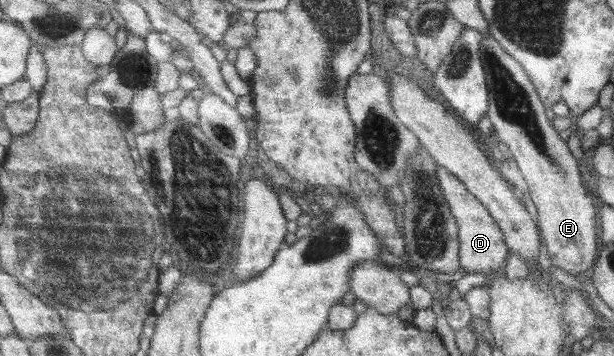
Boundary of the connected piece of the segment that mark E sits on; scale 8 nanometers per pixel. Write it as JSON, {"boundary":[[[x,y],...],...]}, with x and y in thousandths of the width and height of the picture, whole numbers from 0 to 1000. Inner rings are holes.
{"boundary":[[[783,101],[779,126],[779,152],[785,197],[788,199],[795,301],[792,326],[800,348],[801,371],[809,390],[824,407],[831,424],[832,447],[844,469],[858,522],[858,545],[865,556],[876,621],[878,654],[889,694],[889,716],[897,747],[919,758],[922,770],[940,784],[948,778],[951,758],[961,756],[971,730],[971,640],[967,638],[967,579],[964,556],[956,548],[945,508],[946,486],[941,480],[938,447],[932,441],[922,402],[912,390],[899,357],[897,340],[889,331],[888,301],[876,275],[870,242],[860,225],[847,180],[795,101]]]}

